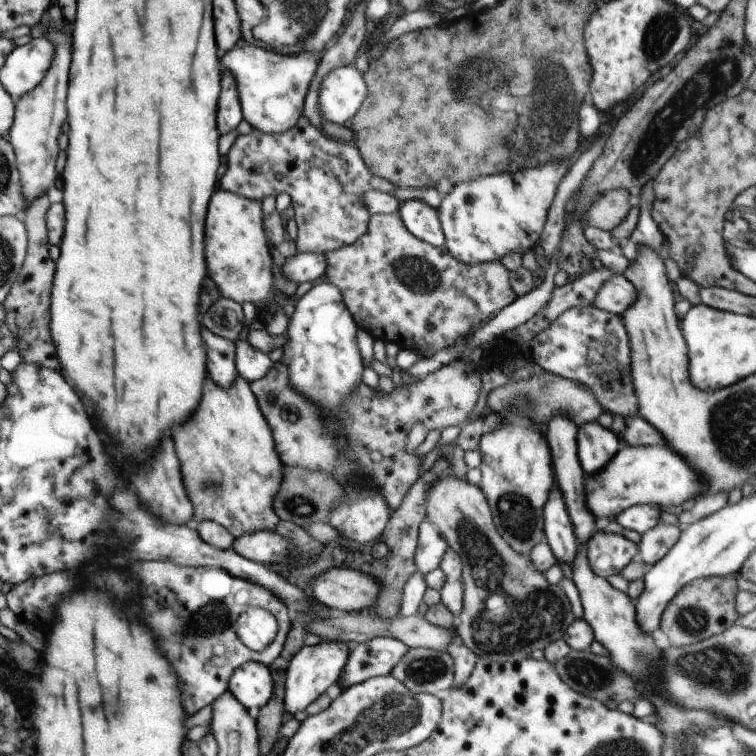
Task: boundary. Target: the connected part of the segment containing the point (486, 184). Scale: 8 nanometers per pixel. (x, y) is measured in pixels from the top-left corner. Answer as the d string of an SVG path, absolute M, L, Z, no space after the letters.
M552 160L542 166L520 169L514 174L500 173L455 184L452 191L443 197L440 208L437 208L448 252L464 264L482 264L500 260L512 252L524 255L527 251L532 251L536 244L540 245L540 236L546 224L548 209L554 202L558 184L562 182L570 167L569 160Z

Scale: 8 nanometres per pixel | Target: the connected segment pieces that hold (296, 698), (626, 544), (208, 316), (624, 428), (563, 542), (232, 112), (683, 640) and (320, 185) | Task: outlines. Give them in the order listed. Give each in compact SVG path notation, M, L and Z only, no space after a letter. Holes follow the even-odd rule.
M324 640L316 645L304 646L290 661L286 670L286 692L284 693L284 708L293 714L304 710L312 704L320 694L326 692L329 686L337 682L348 662L348 657L354 644L340 640Z
M600 530L586 542L586 550L592 572L605 579L614 574L620 575L620 570L628 566L639 552L638 545L625 536Z
M221 296L204 314L204 326L212 334L235 342L245 333L246 325L242 305Z
M640 415L624 418L617 427L621 441L630 446L664 445L662 434ZM626 438L626 440L624 440Z
M557 488L552 489L543 508L543 531L557 562L570 565L578 554L580 540L575 536L561 490Z
M223 70L221 72L221 91L218 98L218 132L225 134L234 130L242 122L243 112L238 98L238 88L234 76Z
M735 574L693 580L678 591L664 610L660 623L660 628L668 636L671 646L687 647L702 642L739 622L740 614L735 604L739 591L736 577Z
M302 115L298 124L282 134L268 134L253 128L246 135L238 135L229 150L227 170L222 176L224 190L245 196L248 200L261 202L269 195L278 195L287 191L291 204L296 212L297 221L297 252L308 253L332 252L333 250L354 244L368 228L370 212L364 206L364 192L380 190L387 193L394 192L394 184L382 177L374 176L361 157L356 143L338 142L332 140L324 131L312 123L306 115Z

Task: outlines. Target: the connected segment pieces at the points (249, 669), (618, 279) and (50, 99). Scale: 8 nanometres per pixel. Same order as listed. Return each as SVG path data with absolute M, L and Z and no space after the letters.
M259 662L244 663L232 674L228 689L244 708L262 708L274 694L271 669Z
M624 275L611 276L600 288L594 298L594 306L600 310L621 316L636 302L636 288Z
M64 21L62 28L54 28L51 24L46 28L46 38L54 42L54 60L46 72L44 80L28 94L15 101L15 124L11 134L6 138L14 146L19 172L23 180L24 193L27 196L28 207L34 200L47 194L56 180L56 162L60 154L58 136L62 132L62 124L66 122L66 88L70 80L70 52L72 52L72 25Z

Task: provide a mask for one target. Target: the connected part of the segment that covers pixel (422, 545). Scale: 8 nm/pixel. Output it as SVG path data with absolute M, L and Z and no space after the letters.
M426 520L422 521L418 530L418 542L415 550L417 570L426 575L440 566L449 544L441 532Z

